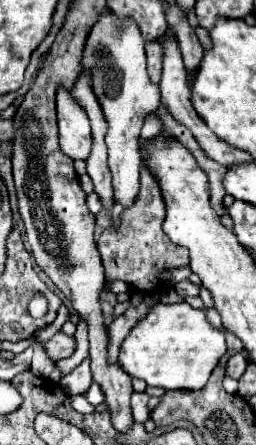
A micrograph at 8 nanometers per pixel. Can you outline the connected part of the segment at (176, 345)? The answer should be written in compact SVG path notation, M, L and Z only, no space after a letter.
M188 302L156 304L124 340L120 348L120 366L148 386L164 390L200 390L226 354L222 332L224 330L208 322L204 310L194 310Z

